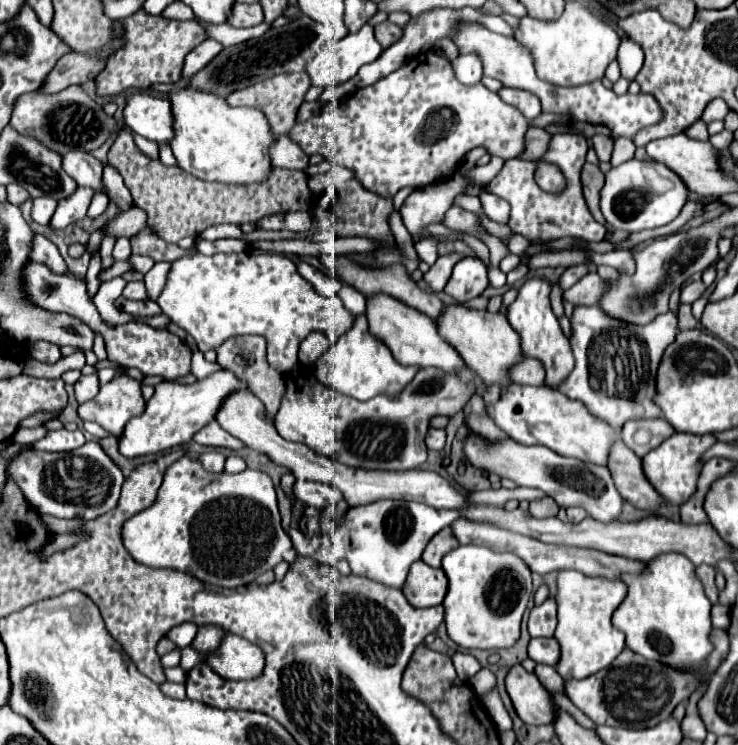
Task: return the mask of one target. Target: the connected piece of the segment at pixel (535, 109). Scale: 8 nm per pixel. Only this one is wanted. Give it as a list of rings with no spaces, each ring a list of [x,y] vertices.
[[[501,88],[497,92],[505,104],[515,106],[527,120],[533,120],[541,113],[541,102],[537,100],[535,94],[525,92],[525,90],[513,90],[513,88]]]

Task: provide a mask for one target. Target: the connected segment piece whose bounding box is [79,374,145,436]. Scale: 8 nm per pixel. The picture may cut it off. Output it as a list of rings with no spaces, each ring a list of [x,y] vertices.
[[[123,374],[101,386],[93,400],[79,406],[79,416],[83,422],[97,422],[113,436],[123,432],[129,418],[141,416],[143,412],[145,400],[141,396],[141,382]]]

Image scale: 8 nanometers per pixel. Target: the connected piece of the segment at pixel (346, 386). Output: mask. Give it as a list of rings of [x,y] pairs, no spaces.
[[[361,314],[355,320],[355,326],[345,332],[331,348],[313,364],[313,376],[327,388],[333,386],[333,390],[351,396],[355,400],[369,400],[373,396],[385,394],[385,396],[397,396],[419,372],[419,366],[403,366],[393,356],[391,350],[369,334],[367,318]]]

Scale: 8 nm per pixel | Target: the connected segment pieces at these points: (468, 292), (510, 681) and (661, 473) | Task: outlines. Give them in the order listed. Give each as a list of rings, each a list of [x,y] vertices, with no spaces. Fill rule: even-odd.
[[[463,258],[455,268],[453,274],[445,286],[445,292],[453,296],[459,304],[469,302],[471,298],[477,298],[483,294],[483,290],[489,286],[487,270],[479,258]]]
[[[515,664],[505,676],[505,688],[515,706],[515,712],[525,724],[553,724],[555,710],[551,694],[535,674],[529,674],[521,664]]]
[[[677,432],[671,438],[667,438],[663,444],[659,444],[657,448],[649,450],[641,462],[643,462],[643,474],[647,476],[649,484],[659,492],[659,496],[669,502],[669,504],[683,504],[693,492],[695,492],[695,482],[697,482],[697,474],[701,470],[701,456],[707,448],[711,448],[715,444],[715,438],[709,434],[705,436],[697,436],[697,434],[685,434],[685,432]]]

